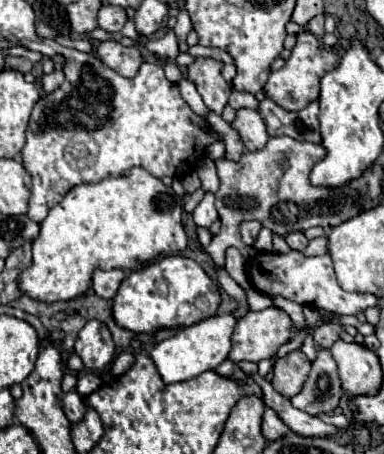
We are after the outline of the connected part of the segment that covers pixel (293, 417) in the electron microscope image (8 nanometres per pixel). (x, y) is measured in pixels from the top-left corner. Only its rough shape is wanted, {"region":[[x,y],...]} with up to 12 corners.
{"region":[[257,373],[265,407],[273,409],[291,431],[325,437],[339,431],[319,417],[295,409],[287,397]]}

